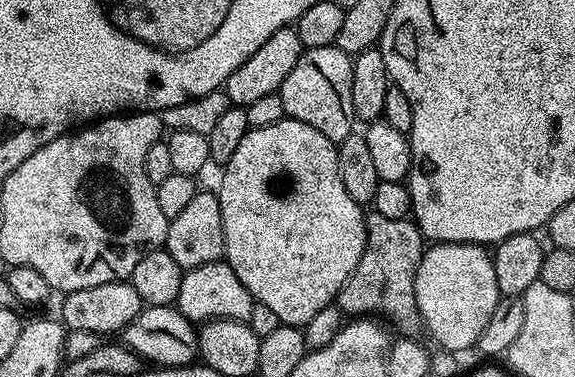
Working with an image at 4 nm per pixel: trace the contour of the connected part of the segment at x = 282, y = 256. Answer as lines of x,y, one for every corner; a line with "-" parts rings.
286,116
280,118
275,124
267,124
267,128
255,126
246,132
239,148
235,148
231,160
224,163
222,170
225,171
221,174
221,187
216,187
215,190
219,208
223,212
224,261
228,262
229,267
235,272
235,276
239,276
243,288
247,288
247,292
251,292
254,302
267,304
267,308
271,308
271,312
275,312
275,316
279,316
282,326
304,328
307,320
311,320
311,316
318,314
322,308
334,305
337,294
343,288
345,281
355,272
355,264
359,264
365,251
366,211
361,204
351,198
350,193
344,188
337,156
338,147
331,140
327,140
327,136
323,136
323,132
311,128
311,124
303,124
299,120

